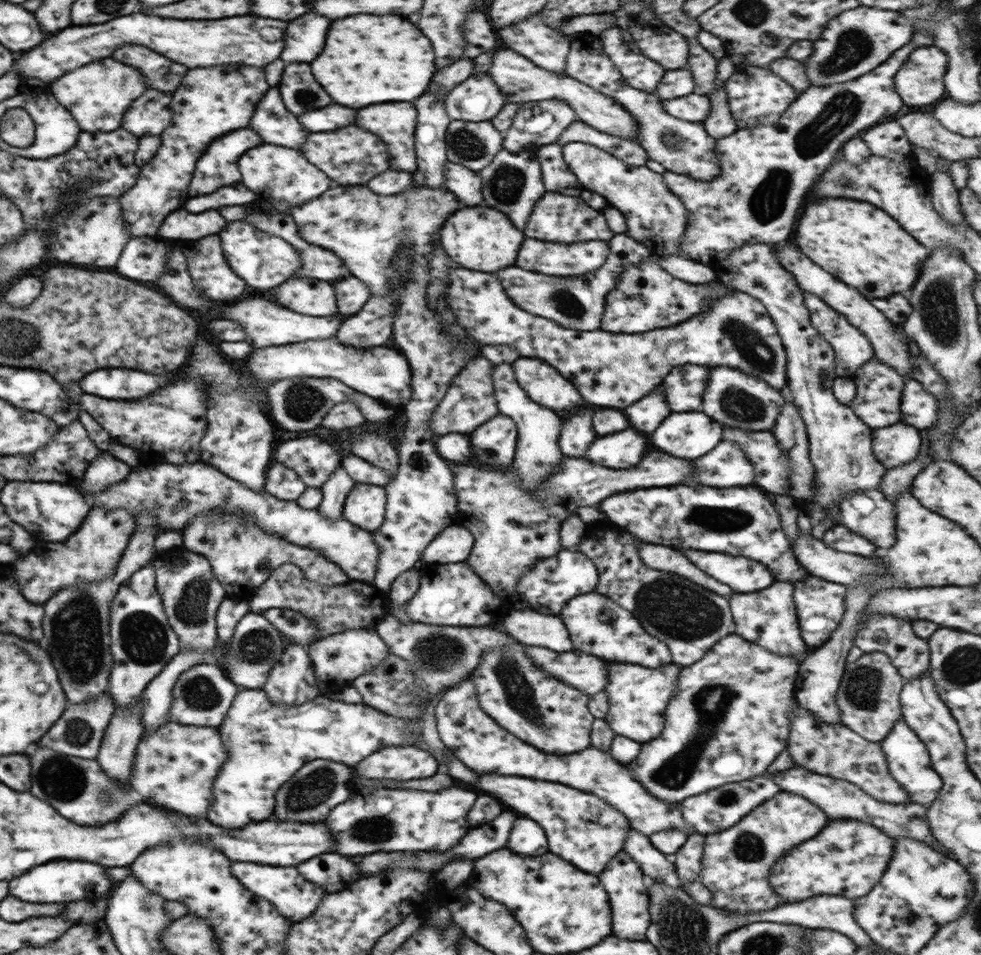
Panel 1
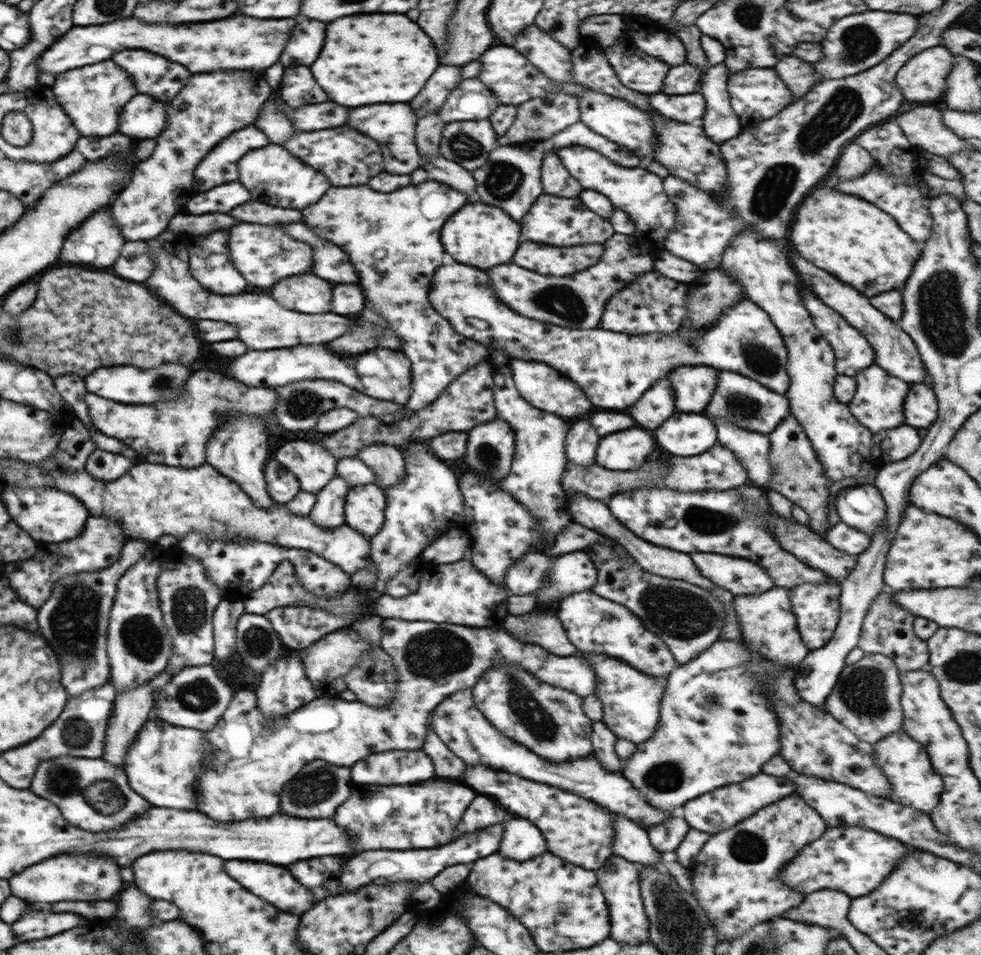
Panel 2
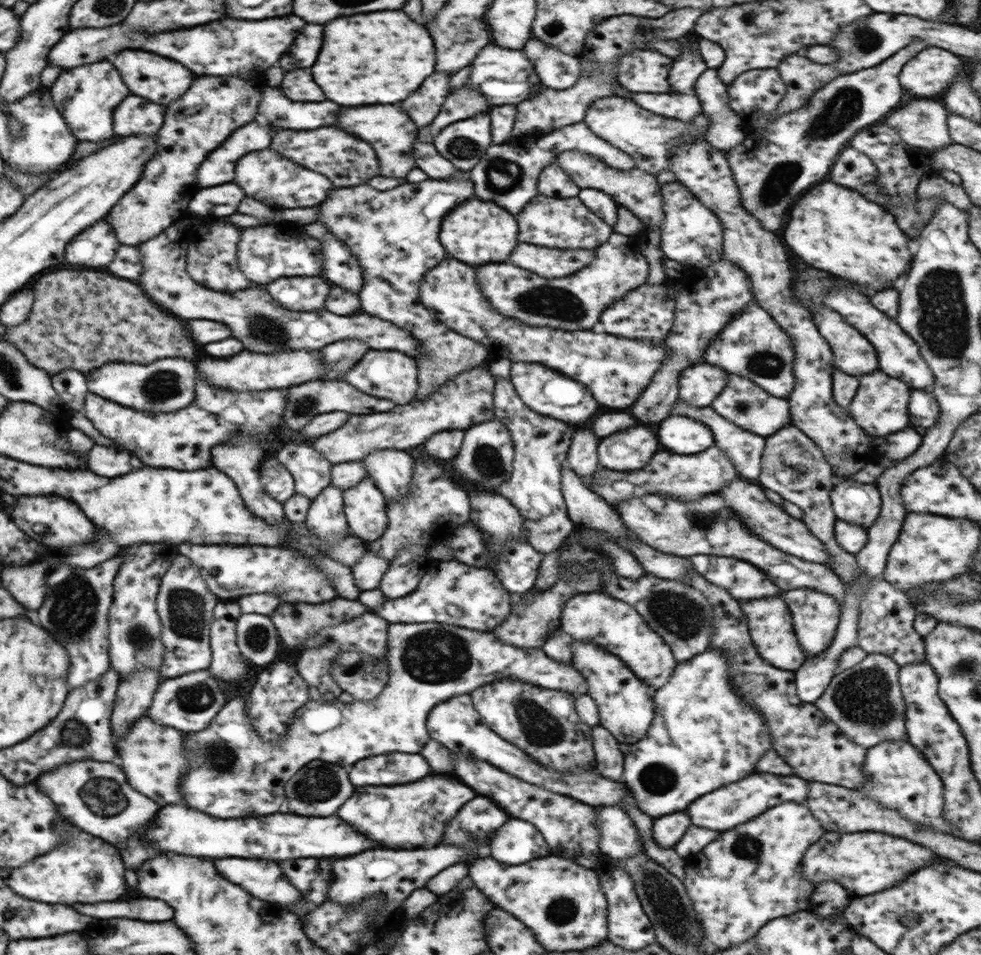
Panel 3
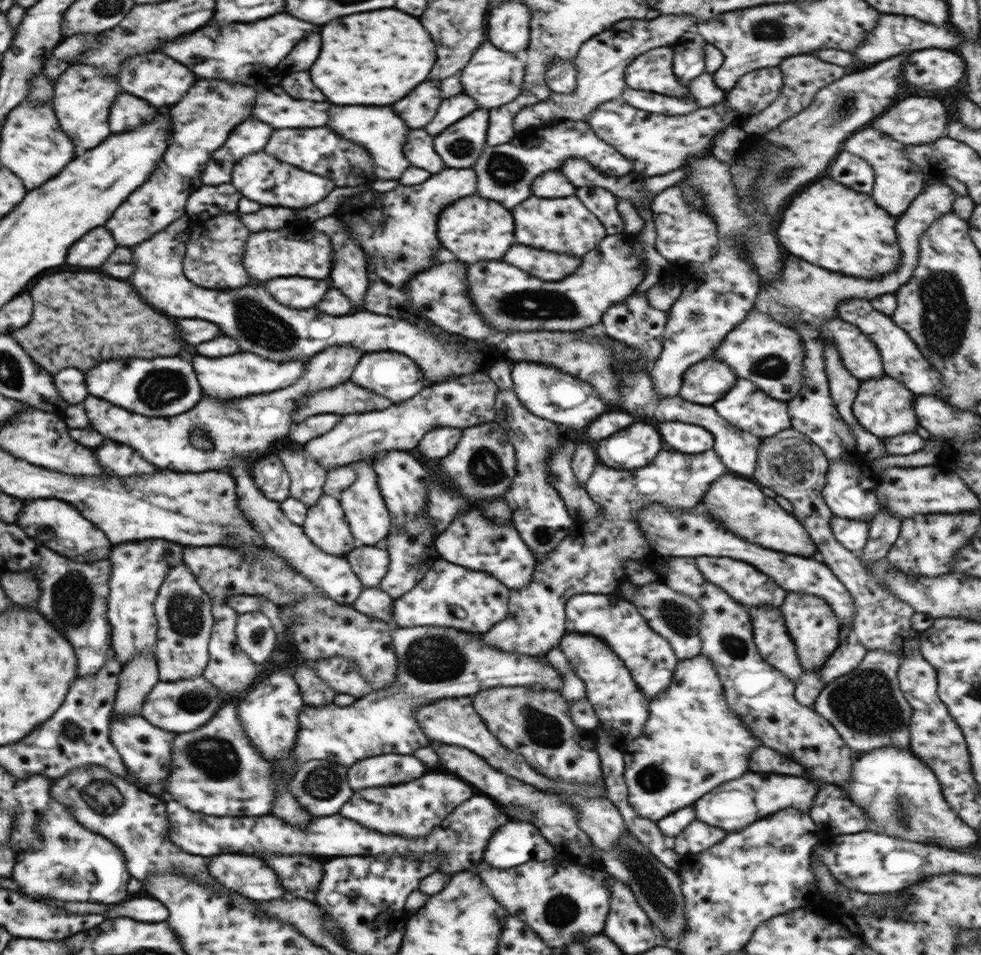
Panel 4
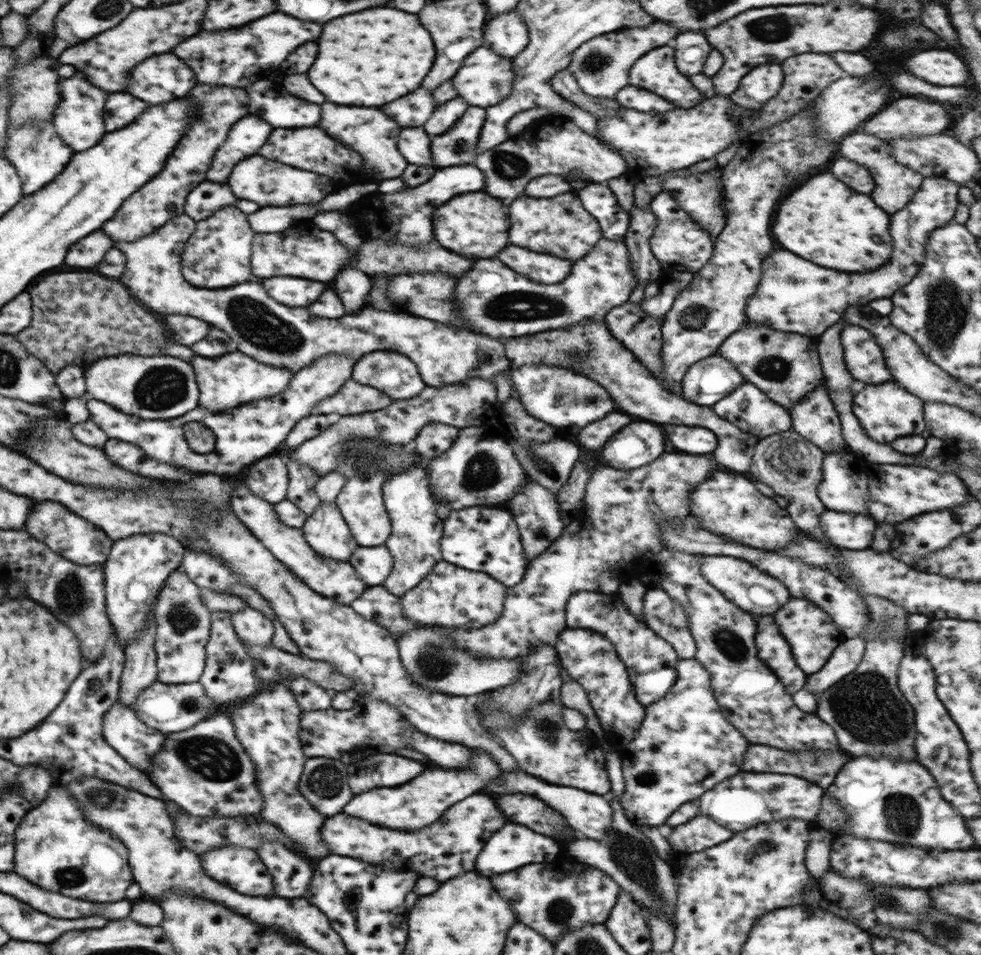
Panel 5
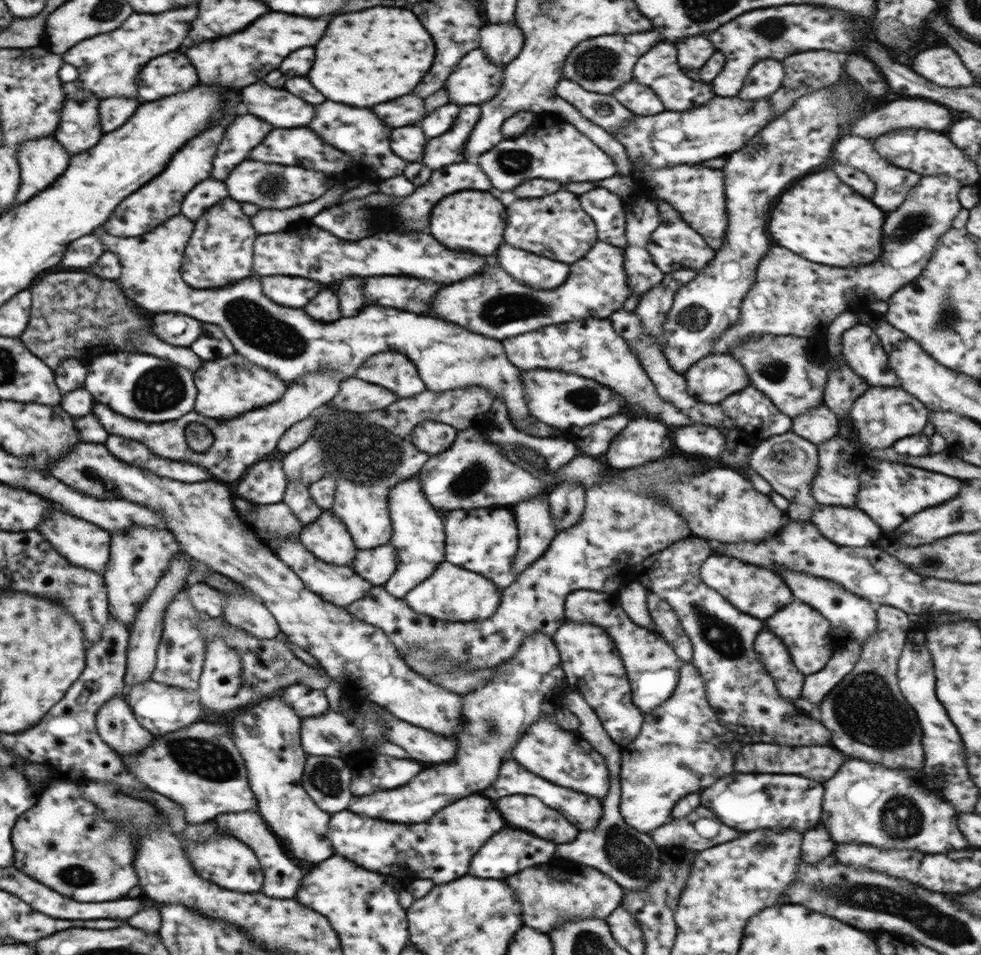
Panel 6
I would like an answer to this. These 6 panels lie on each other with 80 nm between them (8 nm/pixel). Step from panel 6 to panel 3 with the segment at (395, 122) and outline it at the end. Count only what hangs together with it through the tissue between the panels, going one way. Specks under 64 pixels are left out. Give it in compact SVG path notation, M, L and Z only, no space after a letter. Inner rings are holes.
M442 72L428 76L422 82L422 88L414 92L414 96L408 96L406 100L402 100L402 104L396 104L396 106L402 108L410 118L414 118L412 122L418 128L431 124L440 111L440 106L446 101L446 96L451 93L450 84L448 84L450 77Z

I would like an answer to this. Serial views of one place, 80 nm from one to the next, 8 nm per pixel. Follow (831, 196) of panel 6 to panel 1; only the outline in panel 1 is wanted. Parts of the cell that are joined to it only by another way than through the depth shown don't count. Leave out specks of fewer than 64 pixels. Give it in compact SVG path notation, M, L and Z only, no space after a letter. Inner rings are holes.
M846 198L812 200L798 220L796 244L820 268L870 300L910 290L920 264L932 251L904 232L900 224L880 208Z

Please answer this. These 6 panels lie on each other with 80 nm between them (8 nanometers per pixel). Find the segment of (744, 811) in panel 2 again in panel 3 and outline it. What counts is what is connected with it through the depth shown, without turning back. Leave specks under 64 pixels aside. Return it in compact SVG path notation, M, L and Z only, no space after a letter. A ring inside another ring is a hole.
M754 772L744 780L738 780L736 784L728 784L717 788L688 805L686 812L690 815L691 821L698 826L715 831L726 832L760 816L762 812L778 806L783 802L797 802L805 804L809 793L807 780L799 776L782 776L770 773Z

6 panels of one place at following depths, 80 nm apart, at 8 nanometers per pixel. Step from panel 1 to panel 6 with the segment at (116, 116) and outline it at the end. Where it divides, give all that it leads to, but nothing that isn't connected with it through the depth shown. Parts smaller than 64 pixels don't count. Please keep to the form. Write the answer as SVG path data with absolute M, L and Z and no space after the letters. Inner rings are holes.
M74 82L63 83L64 107L57 130L53 132L53 137L71 155L92 148L103 135L98 124L98 100L94 100L93 92L78 88Z

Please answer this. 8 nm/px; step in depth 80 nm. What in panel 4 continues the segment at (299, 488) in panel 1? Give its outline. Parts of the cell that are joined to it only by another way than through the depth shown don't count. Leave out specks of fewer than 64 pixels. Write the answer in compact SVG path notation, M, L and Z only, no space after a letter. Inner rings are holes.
M277 455L256 459L252 465L252 477L266 498L281 502L290 497L291 479Z

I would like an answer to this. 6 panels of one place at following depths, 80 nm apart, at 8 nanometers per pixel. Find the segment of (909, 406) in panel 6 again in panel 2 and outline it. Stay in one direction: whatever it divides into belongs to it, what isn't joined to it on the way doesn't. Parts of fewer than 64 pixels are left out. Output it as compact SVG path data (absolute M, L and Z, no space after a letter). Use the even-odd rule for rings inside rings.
M876 363L854 376L857 382L857 389L853 399L849 402L850 412L859 420L862 426L873 433L898 428L905 423L903 413L906 395L909 391L909 384L892 376Z

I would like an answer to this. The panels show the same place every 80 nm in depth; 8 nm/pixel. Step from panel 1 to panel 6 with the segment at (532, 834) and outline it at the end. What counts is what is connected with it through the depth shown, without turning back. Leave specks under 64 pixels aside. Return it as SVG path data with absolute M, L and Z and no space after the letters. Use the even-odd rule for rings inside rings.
M502 828L496 836L492 836L482 848L480 848L480 858L478 856L474 856L472 858L472 862L470 862L470 868L468 869L467 874L470 876L475 876L476 878L486 878L486 879L494 879L496 880L505 880L505 878L509 878L516 872L520 872L522 868L528 868L528 866L534 866L534 864L540 864L540 862L544 862L544 864L548 865L552 862L552 860L556 859L555 850L556 843L550 842L549 840L542 840L542 838L538 838L538 836L532 836L532 834L528 834L528 832L520 832L520 830L510 830L510 828Z

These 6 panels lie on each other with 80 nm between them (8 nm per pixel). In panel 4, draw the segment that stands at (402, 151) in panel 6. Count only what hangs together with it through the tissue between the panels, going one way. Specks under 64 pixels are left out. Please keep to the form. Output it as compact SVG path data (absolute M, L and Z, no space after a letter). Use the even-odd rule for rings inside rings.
M424 130L408 132L408 138L404 142L404 154L412 166L428 170L431 174L436 174L447 167L432 148L432 136L426 134Z

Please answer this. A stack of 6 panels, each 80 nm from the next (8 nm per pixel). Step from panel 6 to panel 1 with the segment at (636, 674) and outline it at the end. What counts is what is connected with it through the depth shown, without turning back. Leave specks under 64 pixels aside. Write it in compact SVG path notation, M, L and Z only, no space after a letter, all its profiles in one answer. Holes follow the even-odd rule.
M595 592L576 596L562 607L558 615L568 629L573 650L608 662L637 664L644 668L659 668L674 663L667 644L648 634L629 610L606 596Z

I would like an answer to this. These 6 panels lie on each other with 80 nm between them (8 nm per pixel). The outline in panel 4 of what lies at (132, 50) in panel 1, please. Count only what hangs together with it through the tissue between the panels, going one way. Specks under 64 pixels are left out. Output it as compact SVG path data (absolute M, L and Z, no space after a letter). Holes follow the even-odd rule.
M162 52L132 56L130 60L126 60L126 64L122 64L119 74L118 83L124 92L134 94L146 102L152 102L152 106L164 106L164 104L178 102L196 82L194 74L184 64L168 58Z

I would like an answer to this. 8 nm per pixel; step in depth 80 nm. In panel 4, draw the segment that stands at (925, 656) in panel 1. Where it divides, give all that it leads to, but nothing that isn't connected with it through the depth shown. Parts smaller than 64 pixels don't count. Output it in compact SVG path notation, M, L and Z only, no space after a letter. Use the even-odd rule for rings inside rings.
M792 427L782 429L778 434L761 439L758 450L756 474L752 477L758 485L772 488L777 495L782 495L792 503L793 518L806 528L811 539L817 543L816 548L823 556L823 563L841 580L844 587L854 599L856 607L852 634L853 638L863 644L867 650L886 649L895 652L901 658L909 657L912 650L921 645L919 632L911 625L912 607L898 597L894 597L879 578L875 578L862 565L859 554L844 548L834 536L830 527L831 508L822 497L826 486L826 474L830 468L829 461L817 444Z

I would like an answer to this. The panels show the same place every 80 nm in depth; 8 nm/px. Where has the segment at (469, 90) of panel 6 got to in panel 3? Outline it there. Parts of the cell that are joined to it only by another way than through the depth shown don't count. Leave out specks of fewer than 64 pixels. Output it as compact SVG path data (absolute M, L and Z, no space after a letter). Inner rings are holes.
M488 43L478 52L471 64L467 84L472 88L477 88L493 107L517 106L520 102L530 98L532 94L546 89L546 86L541 84L531 60L528 57L525 58L521 50L502 48L495 43Z

